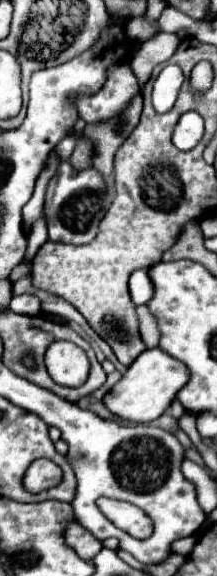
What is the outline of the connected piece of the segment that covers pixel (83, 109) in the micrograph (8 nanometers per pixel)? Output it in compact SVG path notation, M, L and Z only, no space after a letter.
M115 63L113 69L111 65L107 69L107 81L95 95L71 95L79 117L87 123L105 121L119 115L123 107L131 101L131 97L139 93L137 77L133 75L129 65Z

